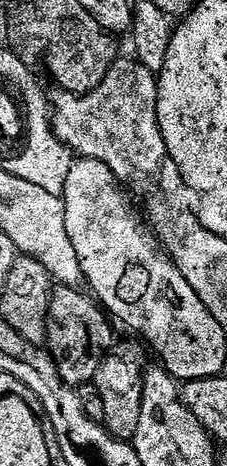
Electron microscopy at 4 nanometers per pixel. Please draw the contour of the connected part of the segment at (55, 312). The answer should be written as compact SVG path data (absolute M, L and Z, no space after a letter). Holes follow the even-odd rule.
M59 287L47 306L46 348L50 350L57 371L65 383L78 387L94 382L97 367L112 348L113 321L90 292L79 287ZM83 292L83 293L82 293Z

